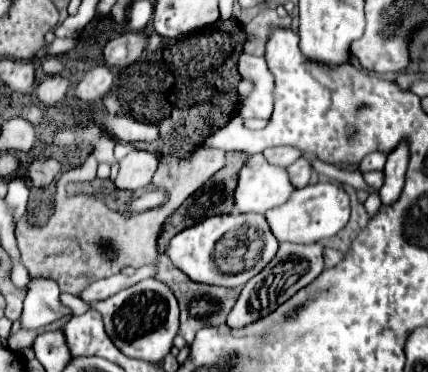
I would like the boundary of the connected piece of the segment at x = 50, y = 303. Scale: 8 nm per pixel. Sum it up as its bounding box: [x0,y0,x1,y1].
[21,279,71,329]

